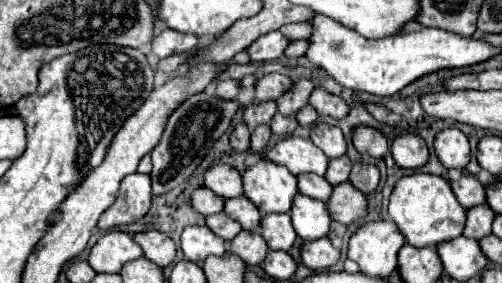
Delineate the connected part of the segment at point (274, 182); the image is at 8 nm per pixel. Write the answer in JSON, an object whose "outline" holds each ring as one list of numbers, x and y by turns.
{"outline":[[266,158,246,168,242,180,244,196,250,198,262,214,290,212,294,196,298,194,296,176]]}

